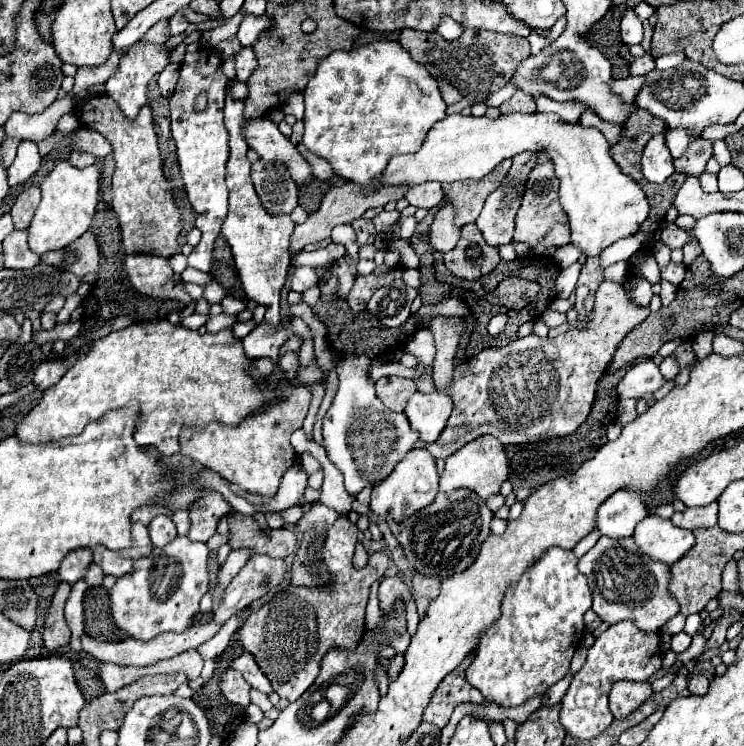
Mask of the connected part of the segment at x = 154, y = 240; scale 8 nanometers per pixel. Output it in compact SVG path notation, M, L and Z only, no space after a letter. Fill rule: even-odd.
M96 95L84 99L76 111L82 125L102 133L114 149L116 171L112 177L112 209L120 221L122 245L126 255L148 253L170 259L182 253L182 245L178 243L178 235L182 231L180 209L174 203L172 189L162 171L162 159L156 143L150 107L142 107L136 121L128 121L112 97Z

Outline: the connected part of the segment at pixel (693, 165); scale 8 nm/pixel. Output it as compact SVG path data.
M696 139L688 145L686 155L682 155L680 159L674 159L674 167L678 173L688 173L688 175L700 177L704 173L704 167L710 157L712 157L712 141Z

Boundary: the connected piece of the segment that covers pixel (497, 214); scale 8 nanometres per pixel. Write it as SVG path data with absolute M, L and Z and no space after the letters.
M520 153L512 159L512 167L508 171L508 175L504 177L502 185L488 195L486 203L484 203L484 209L480 213L480 217L476 219L476 225L478 229L482 231L484 239L488 245L492 247L500 247L500 245L506 245L506 243L512 243L512 233L514 233L514 217L516 217L516 211L520 207L520 201L522 201L522 195L524 195L524 189L526 189L526 179L532 171L532 167L536 165L536 159L538 155L536 153Z

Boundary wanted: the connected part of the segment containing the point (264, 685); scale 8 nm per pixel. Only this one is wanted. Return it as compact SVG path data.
M244 651L240 657L236 657L236 659L232 661L232 667L234 667L236 671L240 671L240 673L244 675L244 679L246 679L254 689L258 689L258 691L262 691L262 693L272 693L270 681L268 681L266 675L258 669L256 661L252 659L252 655L250 655L248 651Z

